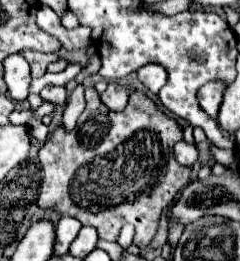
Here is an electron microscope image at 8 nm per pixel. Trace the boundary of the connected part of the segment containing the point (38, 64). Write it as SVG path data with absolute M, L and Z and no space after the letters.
M22 50L22 56L28 60L30 68L32 68L32 78L40 78L46 72L46 66L54 60L58 60L58 54L42 54L42 52L34 52L34 50Z

